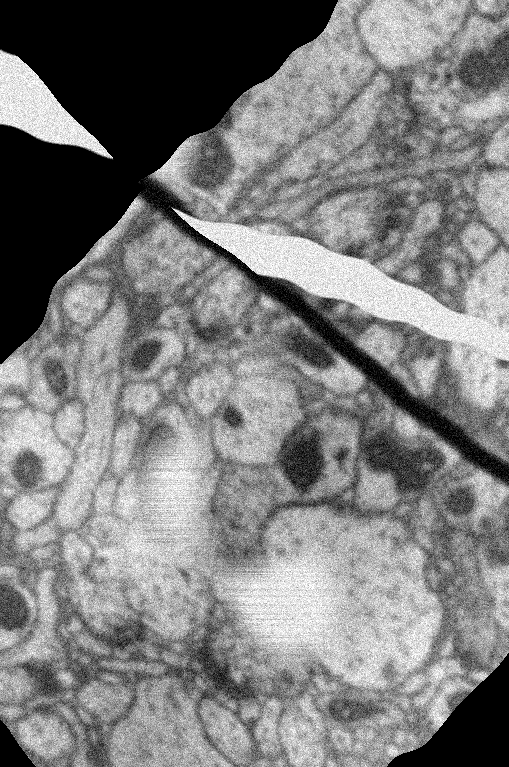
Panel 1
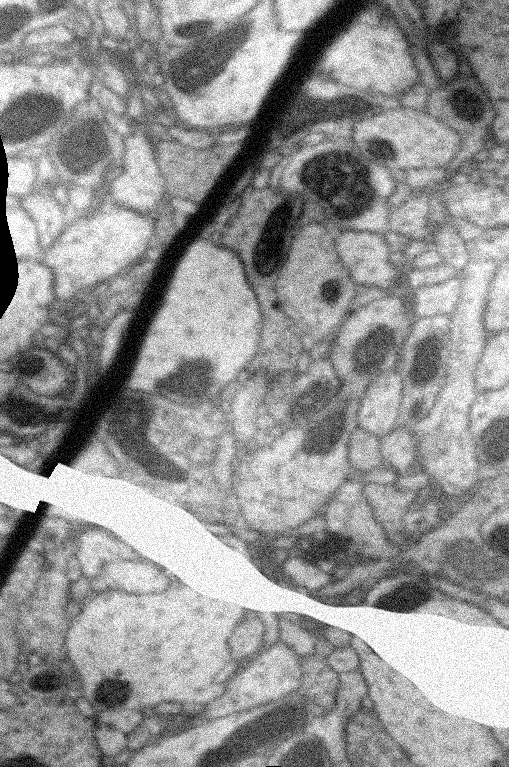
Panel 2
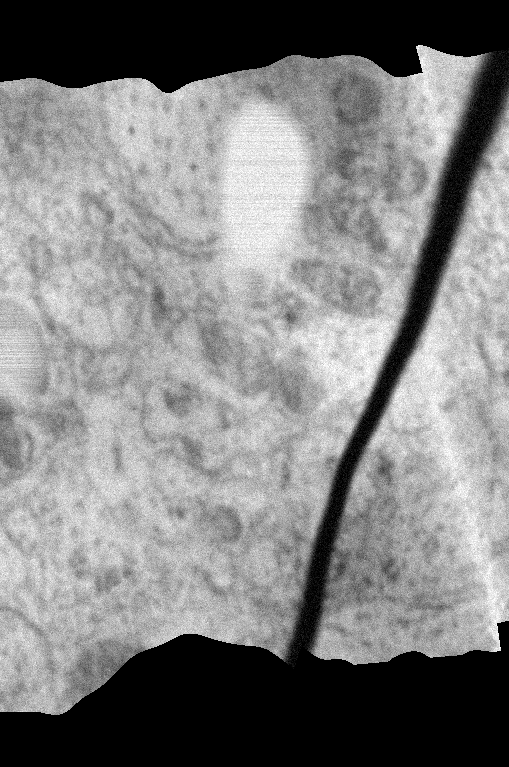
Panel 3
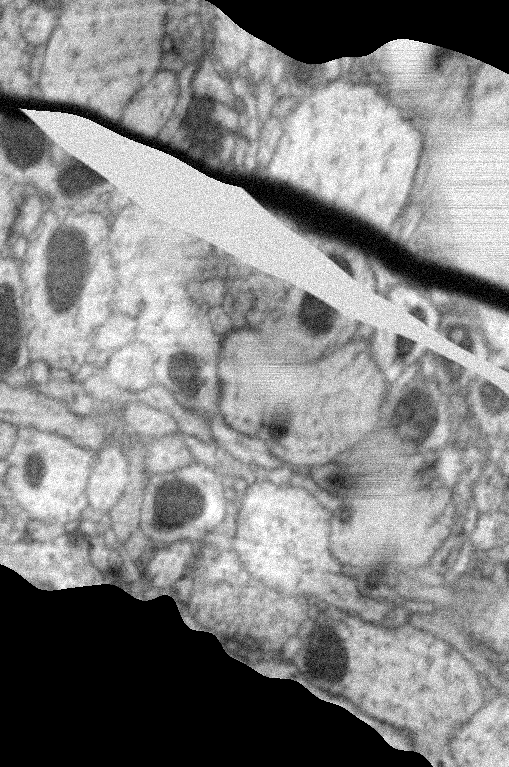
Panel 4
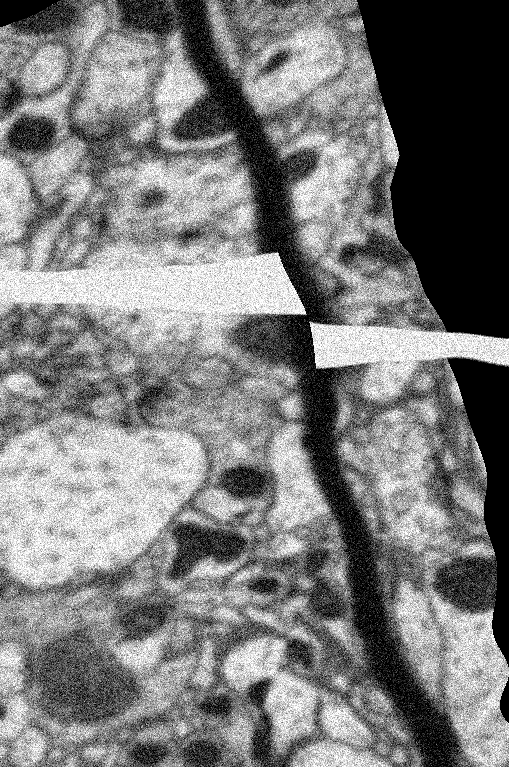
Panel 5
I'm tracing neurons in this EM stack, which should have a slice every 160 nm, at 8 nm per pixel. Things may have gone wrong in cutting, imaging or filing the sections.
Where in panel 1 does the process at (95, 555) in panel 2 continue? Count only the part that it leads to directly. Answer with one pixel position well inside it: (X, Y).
(264, 732)

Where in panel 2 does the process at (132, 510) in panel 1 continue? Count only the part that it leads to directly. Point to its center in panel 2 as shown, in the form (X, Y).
(378, 413)

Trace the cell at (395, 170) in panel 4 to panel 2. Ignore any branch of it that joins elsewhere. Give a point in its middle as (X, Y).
(170, 310)

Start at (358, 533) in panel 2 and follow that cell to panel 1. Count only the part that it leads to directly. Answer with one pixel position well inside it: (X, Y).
(108, 560)

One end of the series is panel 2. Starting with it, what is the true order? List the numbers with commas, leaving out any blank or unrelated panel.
2, 1, 5, 4, 3

